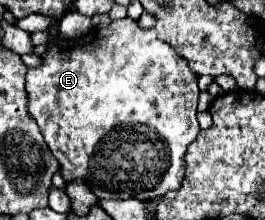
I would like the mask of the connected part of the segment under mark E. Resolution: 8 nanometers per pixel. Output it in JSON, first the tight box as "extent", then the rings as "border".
{"extent":[26,17,200,201],"border":[[[124,17],[120,21],[112,21],[108,27],[104,29],[94,29],[84,37],[76,37],[76,39],[58,39],[58,25],[50,25],[48,33],[52,35],[46,53],[42,55],[42,63],[40,67],[28,69],[26,73],[26,93],[28,93],[28,113],[32,115],[32,119],[38,123],[44,141],[48,145],[48,149],[52,151],[52,155],[56,157],[56,161],[60,163],[60,173],[64,177],[64,181],[74,181],[74,179],[82,179],[92,193],[98,199],[140,199],[140,201],[152,201],[162,197],[168,191],[174,191],[182,185],[182,177],[184,177],[184,153],[188,149],[188,145],[196,139],[196,133],[200,131],[198,127],[198,119],[196,119],[196,107],[198,107],[198,75],[194,75],[188,69],[188,61],[184,61],[184,57],[180,57],[178,53],[174,53],[174,49],[160,41],[156,37],[156,29],[142,29],[138,25],[138,21]]]}

